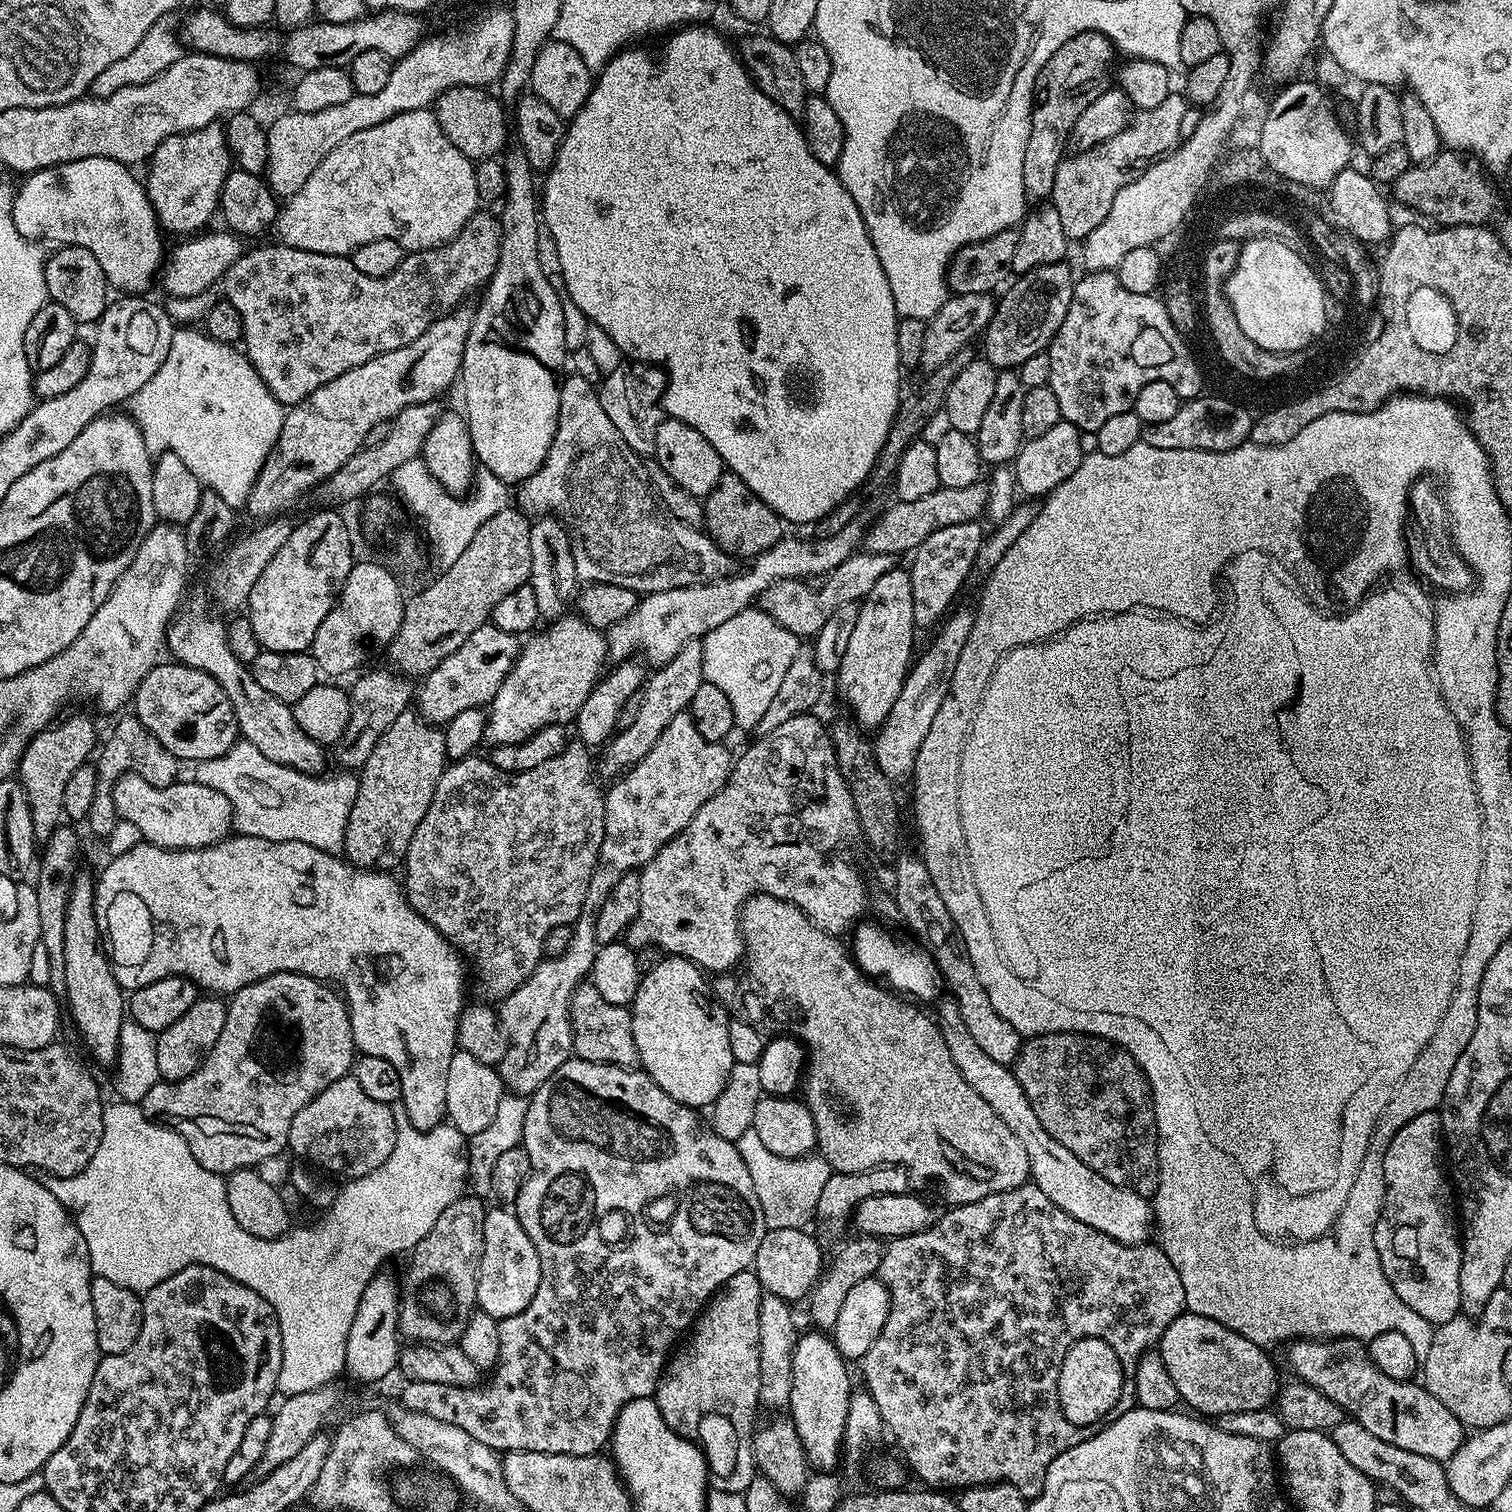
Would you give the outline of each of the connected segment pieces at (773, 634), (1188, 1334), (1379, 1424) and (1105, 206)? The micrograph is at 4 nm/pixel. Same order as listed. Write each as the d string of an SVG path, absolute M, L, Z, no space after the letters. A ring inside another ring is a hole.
M755 607L739 612L702 638L703 676L707 683L717 686L729 698L737 729L757 729L797 654L791 649L797 639Z
M1185 1310L1178 1318L1174 1318L1174 1322L1170 1322L1170 1326L1166 1326L1166 1334L1162 1334L1158 1345L1158 1351L1162 1362L1166 1364L1166 1371L1170 1374L1170 1378L1174 1380L1174 1386L1178 1386L1178 1394L1181 1401L1186 1405L1189 1404L1193 1413L1199 1414L1204 1418L1219 1418L1226 1414L1238 1414L1242 1410L1262 1410L1269 1407L1275 1401L1278 1391L1278 1383L1276 1384L1276 1368L1272 1365L1272 1360L1267 1356L1265 1349L1261 1345L1250 1342L1250 1338L1242 1338L1242 1334L1238 1334L1234 1330L1230 1330L1226 1326L1222 1326L1222 1322L1214 1322L1214 1318L1206 1318L1202 1314L1194 1314Z
M1350 1336L1331 1340L1293 1340L1287 1348L1288 1364L1300 1375L1297 1377L1303 1383L1314 1386L1322 1394L1326 1394L1326 1398L1338 1402L1338 1406L1345 1409L1351 1419L1366 1426L1366 1430L1382 1438L1382 1442L1394 1442L1394 1446L1402 1446L1402 1450L1414 1450L1418 1454L1426 1454L1426 1458L1434 1458L1441 1462L1447 1462L1464 1443L1465 1425L1451 1419L1446 1406L1442 1406L1442 1402L1438 1402L1434 1394L1430 1394L1419 1383L1386 1378L1386 1374L1382 1374L1382 1370L1374 1366L1367 1347L1361 1341Z
M1169 91L1168 96L1158 102L1158 106L1139 109L1129 119L1127 126L1114 134L1114 138L1093 148L1065 155L1054 174L1050 203L1054 210L1058 210L1062 230L1069 241L1083 241L1090 230L1094 230L1094 226L1098 226L1098 222L1102 222L1106 214L1110 214L1110 206L1114 206L1118 190L1126 184L1124 180L1141 173L1147 160L1151 160L1152 156L1168 154L1176 148L1182 139L1182 114L1186 114L1189 107L1188 100L1179 91Z

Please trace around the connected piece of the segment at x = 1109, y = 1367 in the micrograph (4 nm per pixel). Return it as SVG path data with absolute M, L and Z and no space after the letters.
M1089 1340L1086 1346L1070 1346L1058 1374L1058 1398L1062 1414L1067 1420L1083 1428L1099 1425L1117 1411L1120 1396L1124 1393L1124 1378L1118 1353L1110 1345Z

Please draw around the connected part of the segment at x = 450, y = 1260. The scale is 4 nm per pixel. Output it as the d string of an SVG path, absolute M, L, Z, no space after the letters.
M473 1194L459 1196L430 1226L430 1234L422 1238L416 1247L411 1249L412 1261L408 1264L408 1273L402 1276L400 1289L400 1331L399 1335L405 1341L417 1344L455 1344L461 1334L466 1330L468 1320L473 1312L477 1311L476 1287L478 1286L478 1274L482 1262L482 1250L484 1249L484 1214L486 1204Z

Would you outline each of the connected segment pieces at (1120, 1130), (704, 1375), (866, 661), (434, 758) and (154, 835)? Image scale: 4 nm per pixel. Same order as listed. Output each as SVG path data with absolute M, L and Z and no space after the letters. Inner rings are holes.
M1081 1032L1042 1034L1025 1039L1021 1043L1020 1055L1016 1058L1014 1071L1026 1098L1030 1102L1030 1106L1034 1108L1034 1114L1038 1116L1038 1122L1042 1122L1042 1126L1046 1130L1046 1134L1050 1134L1050 1138L1058 1138L1058 1142L1062 1142L1062 1146L1066 1146L1066 1150L1072 1151L1077 1158L1082 1158L1082 1162L1086 1162L1086 1166L1090 1166L1090 1170L1102 1174L1102 1178L1106 1178L1106 1182L1130 1190L1145 1198L1154 1196L1158 1190L1159 1182L1159 1136L1156 1133L1155 1106L1152 1105L1151 1087L1144 1077L1143 1070L1139 1068L1138 1062L1126 1049L1120 1048L1119 1045L1108 1040L1103 1040L1097 1036L1087 1036Z
M752 1270L734 1274L734 1278L726 1281L704 1305L704 1311L696 1317L683 1343L671 1353L654 1393L656 1405L666 1426L670 1426L670 1430L674 1430L679 1436L695 1437L698 1441L712 1475L711 1487L718 1491L744 1493L758 1474L752 1453L752 1433L758 1424L756 1412L760 1408L758 1310L762 1306L764 1293L764 1287Z
M897 566L878 579L860 604L858 626L854 626L854 634L850 634L846 654L842 654L842 666L834 673L840 696L852 711L851 719L861 729L879 729L890 714L914 659L912 635L917 632L910 571Z
M416 710L398 714L398 718L386 730L386 734L378 738L378 746L370 750L370 758L366 758L364 767L359 769L358 794L350 810L350 818L346 822L342 856L353 868L392 870L395 864L397 867L403 861L408 854L410 838L414 838L414 830L418 822L422 822L422 818L426 818L426 810L430 810L434 790L446 767L446 754L443 731L437 725L428 723Z
M137 772L119 776L112 785L112 806L121 821L133 824L149 844L163 848L205 848L225 839L233 831L232 807L218 790L195 782L154 787Z

